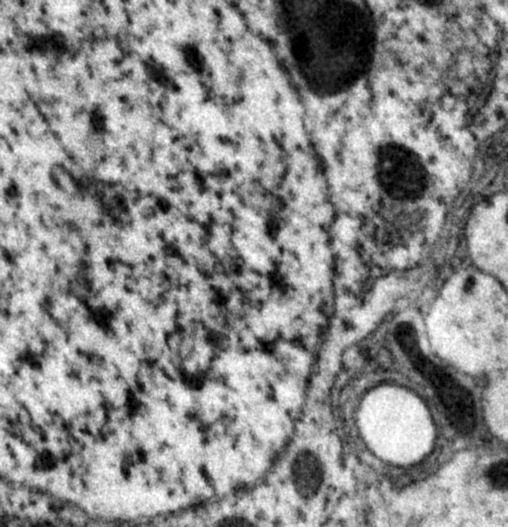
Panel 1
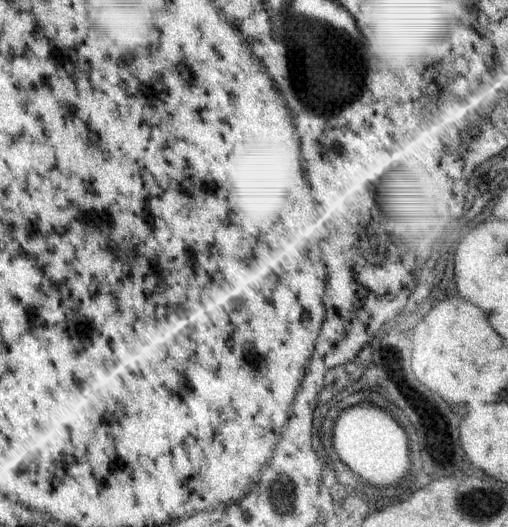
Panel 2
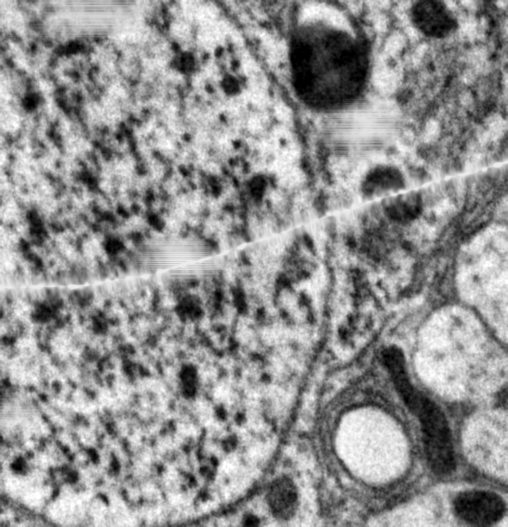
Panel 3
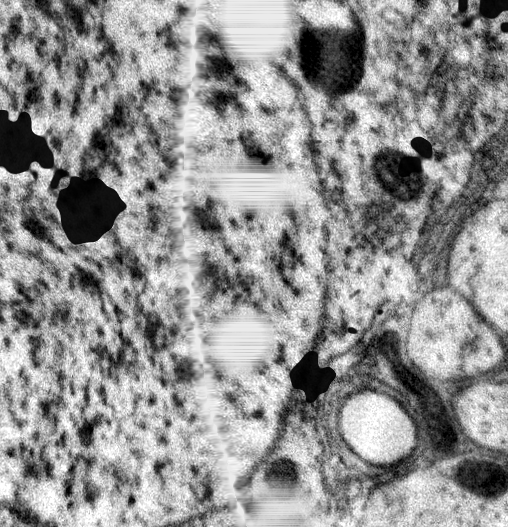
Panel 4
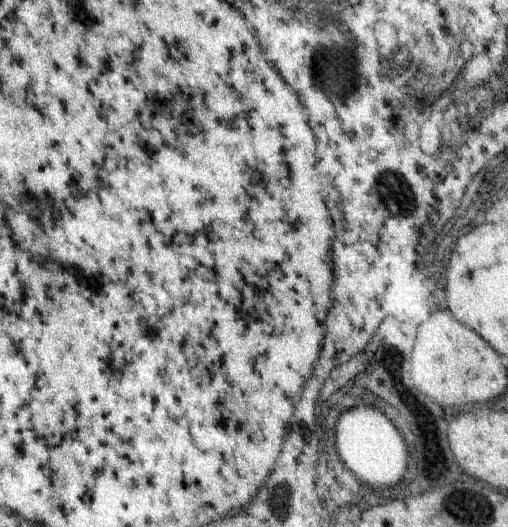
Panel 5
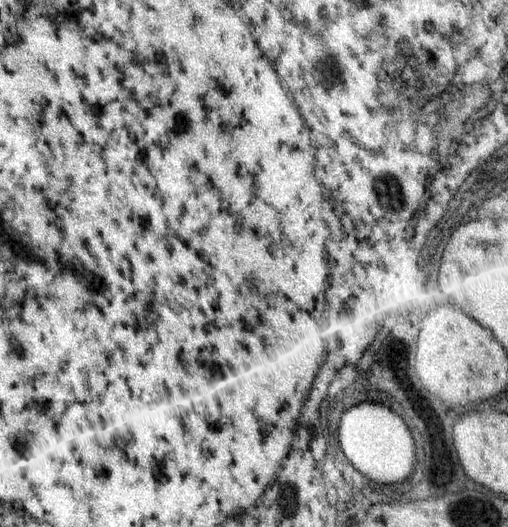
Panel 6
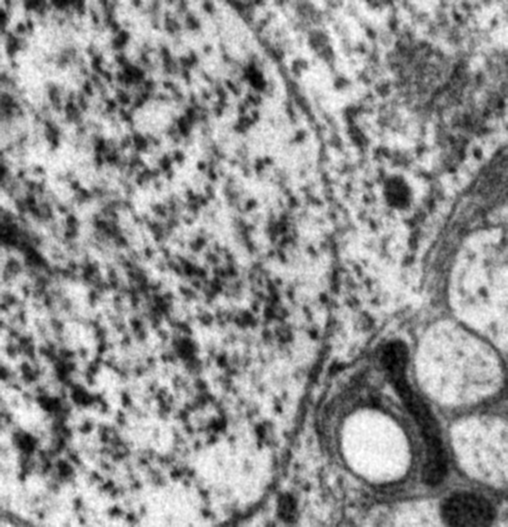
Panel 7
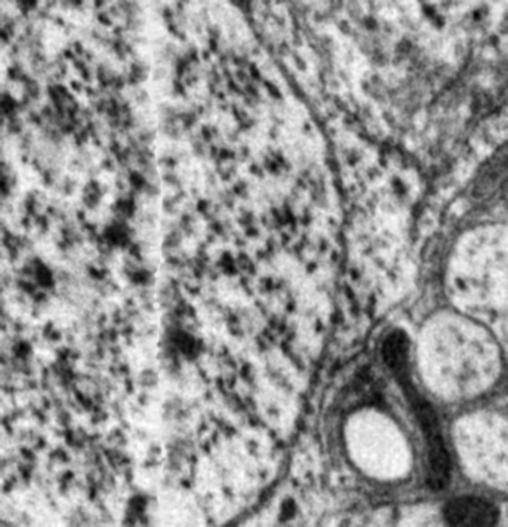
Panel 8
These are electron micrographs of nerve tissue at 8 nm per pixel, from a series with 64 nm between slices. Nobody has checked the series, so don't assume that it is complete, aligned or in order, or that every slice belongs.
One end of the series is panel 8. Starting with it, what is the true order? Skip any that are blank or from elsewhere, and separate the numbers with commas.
8, 7, 6, 5, 4, 3, 2, 1

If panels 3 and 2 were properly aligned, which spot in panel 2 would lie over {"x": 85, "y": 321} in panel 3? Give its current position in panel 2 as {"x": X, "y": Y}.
{"x": 77, "y": 325}

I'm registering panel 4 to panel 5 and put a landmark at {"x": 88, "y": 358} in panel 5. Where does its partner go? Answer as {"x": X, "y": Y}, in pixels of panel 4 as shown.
{"x": 100, "y": 357}

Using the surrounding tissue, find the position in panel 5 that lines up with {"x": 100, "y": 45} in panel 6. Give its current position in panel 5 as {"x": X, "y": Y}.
{"x": 107, "y": 37}

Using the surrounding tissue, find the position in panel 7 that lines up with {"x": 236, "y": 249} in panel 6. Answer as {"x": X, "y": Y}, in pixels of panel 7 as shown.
{"x": 244, "y": 241}

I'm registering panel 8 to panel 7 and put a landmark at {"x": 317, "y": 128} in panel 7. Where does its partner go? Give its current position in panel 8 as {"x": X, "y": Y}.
{"x": 319, "y": 122}

